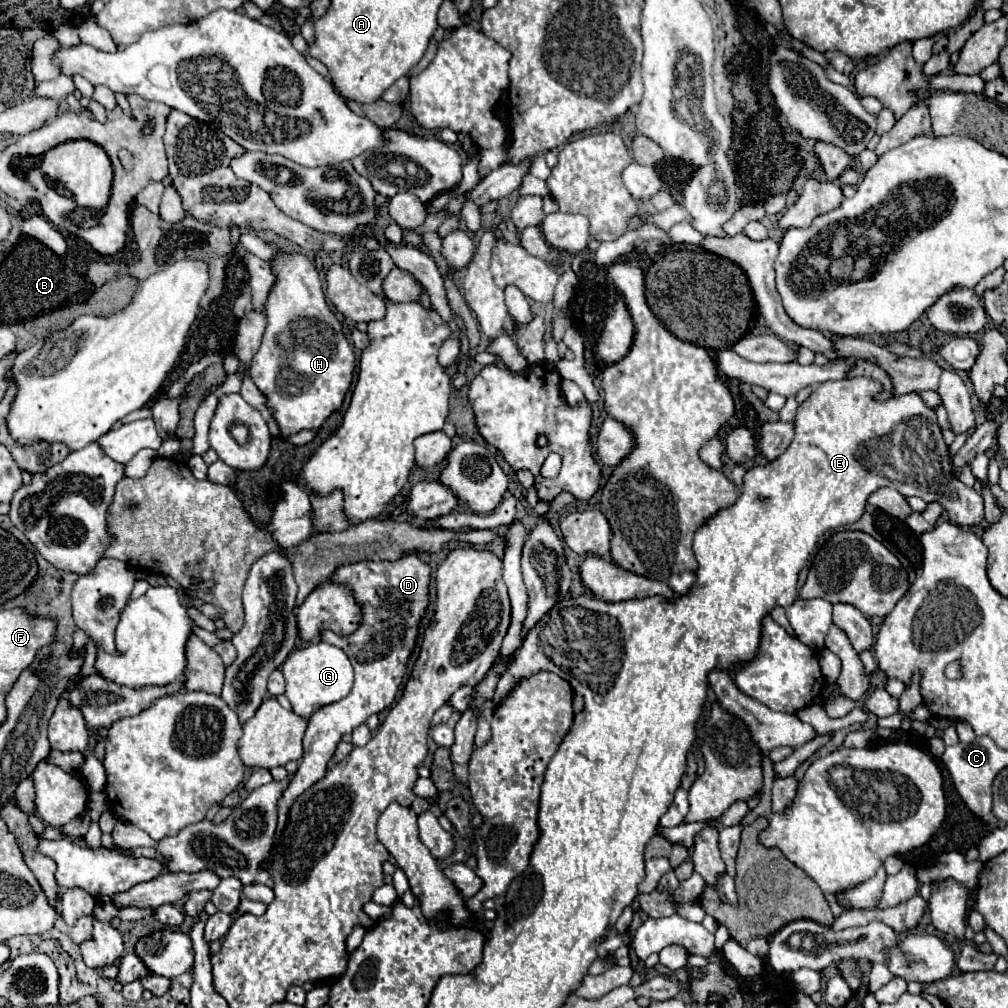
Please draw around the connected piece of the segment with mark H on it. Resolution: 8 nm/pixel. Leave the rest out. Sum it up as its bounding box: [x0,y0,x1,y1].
[250,250,356,436]

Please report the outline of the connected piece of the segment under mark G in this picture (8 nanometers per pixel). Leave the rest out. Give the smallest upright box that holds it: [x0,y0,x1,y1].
[282,642,354,718]

